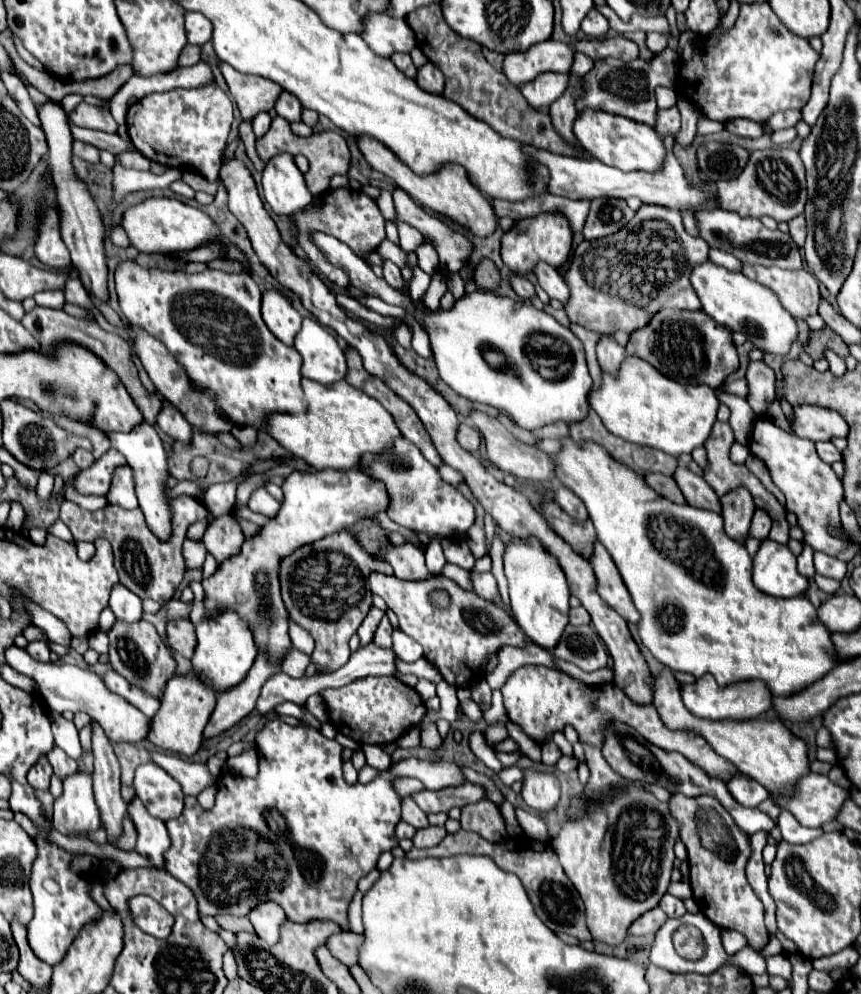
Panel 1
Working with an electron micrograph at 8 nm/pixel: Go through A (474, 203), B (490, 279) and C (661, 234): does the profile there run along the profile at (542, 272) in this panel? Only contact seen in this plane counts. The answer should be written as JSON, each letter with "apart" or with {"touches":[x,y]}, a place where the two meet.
{"A":"apart","B":"apart","C":{"touches":[568,289]}}

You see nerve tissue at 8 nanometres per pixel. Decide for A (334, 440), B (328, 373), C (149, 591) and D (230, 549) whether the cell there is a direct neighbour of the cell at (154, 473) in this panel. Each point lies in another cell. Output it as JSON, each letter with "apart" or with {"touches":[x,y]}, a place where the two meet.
{"A":"apart","B":"apart","C":{"touches":[148,525]},"D":"apart"}

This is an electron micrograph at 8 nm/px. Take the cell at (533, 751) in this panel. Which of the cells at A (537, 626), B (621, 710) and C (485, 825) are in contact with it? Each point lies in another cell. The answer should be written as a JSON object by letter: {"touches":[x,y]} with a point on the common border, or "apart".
{"A":"apart","B":{"touches":[524,732]},"C":"apart"}

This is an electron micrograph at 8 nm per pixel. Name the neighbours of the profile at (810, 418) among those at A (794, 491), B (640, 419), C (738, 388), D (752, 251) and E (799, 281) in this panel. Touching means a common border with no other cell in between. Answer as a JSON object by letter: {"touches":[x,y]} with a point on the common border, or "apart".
{"A":{"touches":[804,437]},"B":"apart","C":"apart","D":"apart","E":"apart"}

